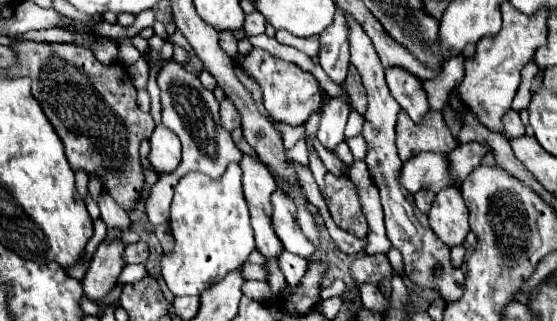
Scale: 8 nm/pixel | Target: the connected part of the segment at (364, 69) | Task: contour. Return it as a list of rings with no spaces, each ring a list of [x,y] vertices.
[[[348,16],[348,26],[350,26],[350,54],[352,54],[350,62],[358,70],[358,74],[362,76],[362,84],[368,92],[368,110],[364,114],[364,130],[362,130],[362,136],[368,146],[364,162],[368,162],[368,172],[380,190],[384,216],[386,216],[388,240],[394,244],[394,248],[398,248],[402,252],[404,272],[412,284],[416,284],[422,290],[440,294],[440,298],[446,304],[456,302],[456,298],[460,298],[460,294],[464,290],[464,272],[450,264],[450,248],[444,246],[444,242],[440,242],[434,236],[434,232],[428,224],[428,216],[424,212],[416,210],[414,196],[398,182],[402,160],[398,158],[398,152],[396,152],[394,126],[396,126],[396,116],[400,112],[400,106],[390,96],[390,90],[384,80],[384,66],[380,64],[370,38],[364,34],[364,30],[350,16]]]

